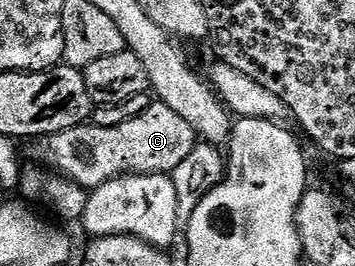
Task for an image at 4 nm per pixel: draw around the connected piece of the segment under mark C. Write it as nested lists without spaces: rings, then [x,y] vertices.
[[[149,103],[141,113],[134,115],[134,119],[126,119],[126,123],[118,127],[98,127],[85,123],[43,138],[43,164],[91,191],[120,174],[171,175],[186,155],[195,151],[197,144],[194,127],[177,112],[161,103]]]

